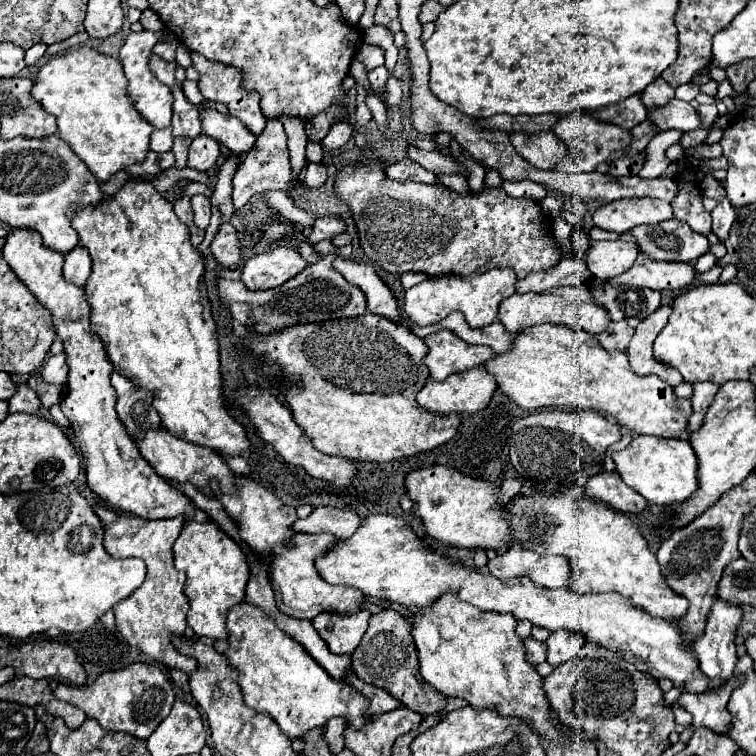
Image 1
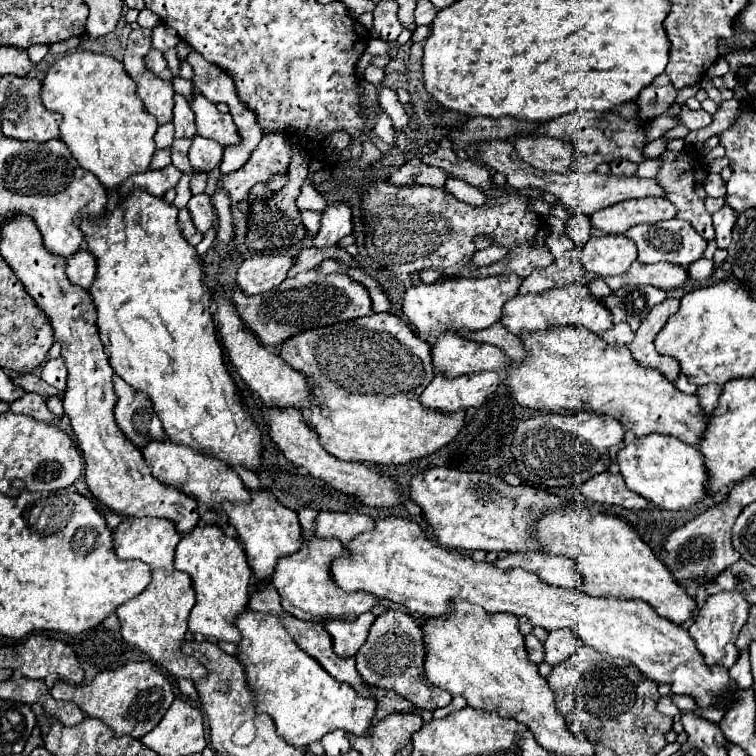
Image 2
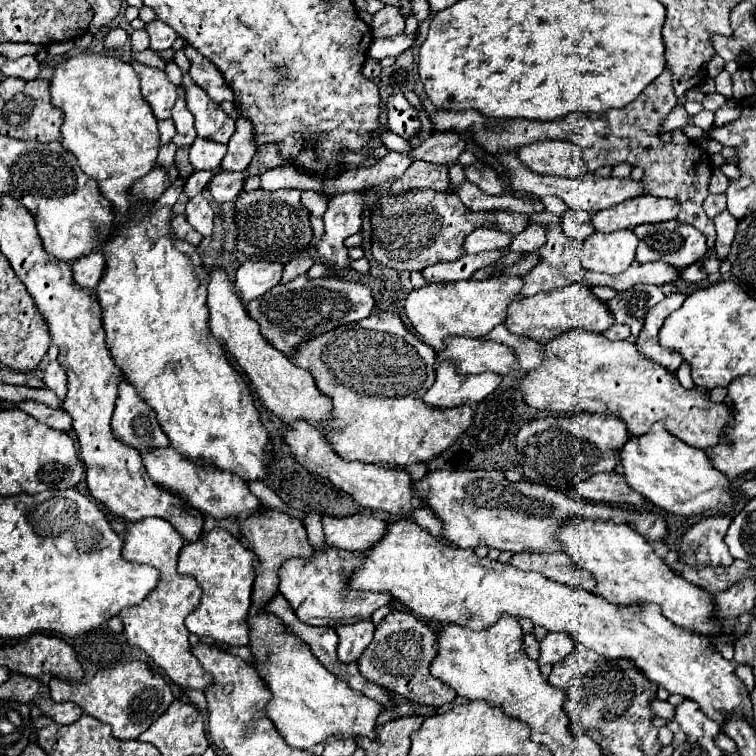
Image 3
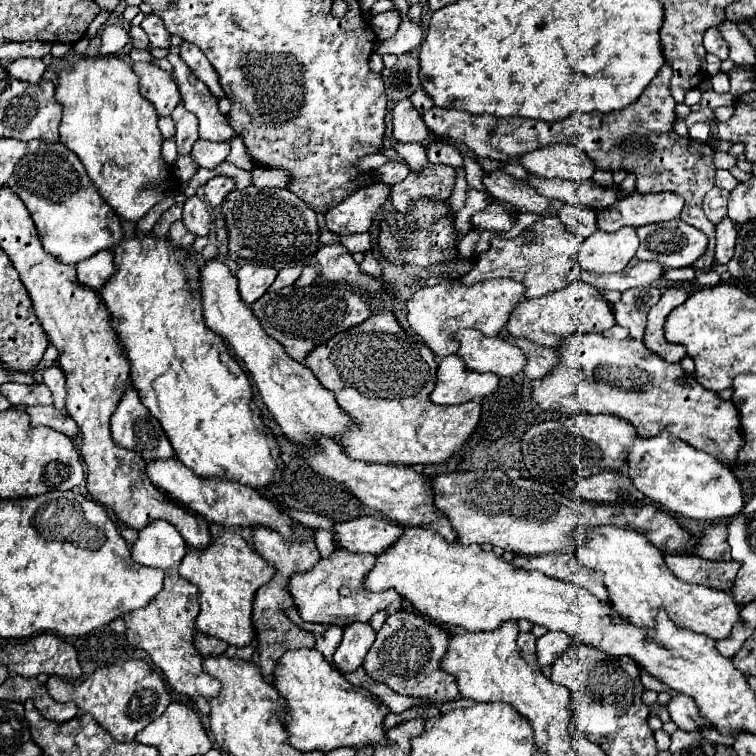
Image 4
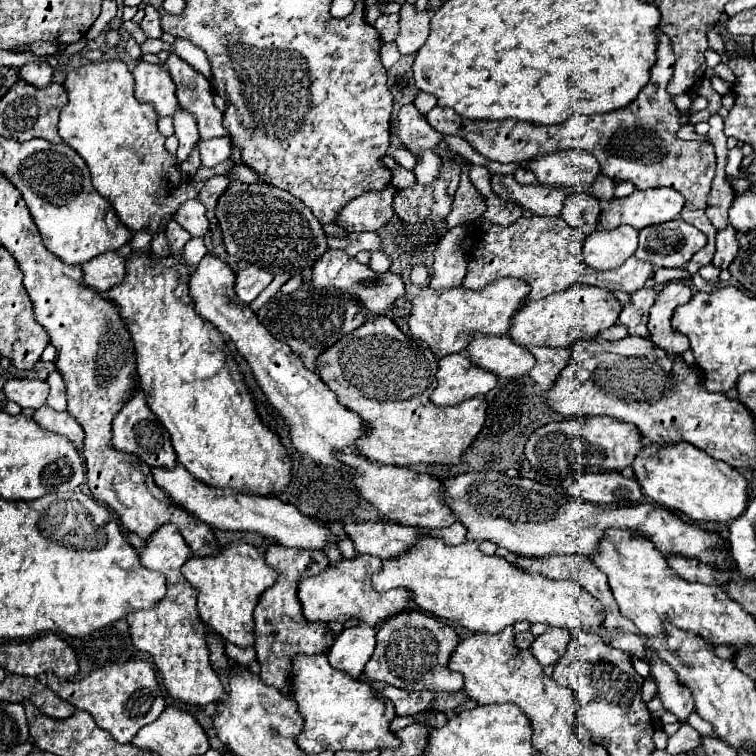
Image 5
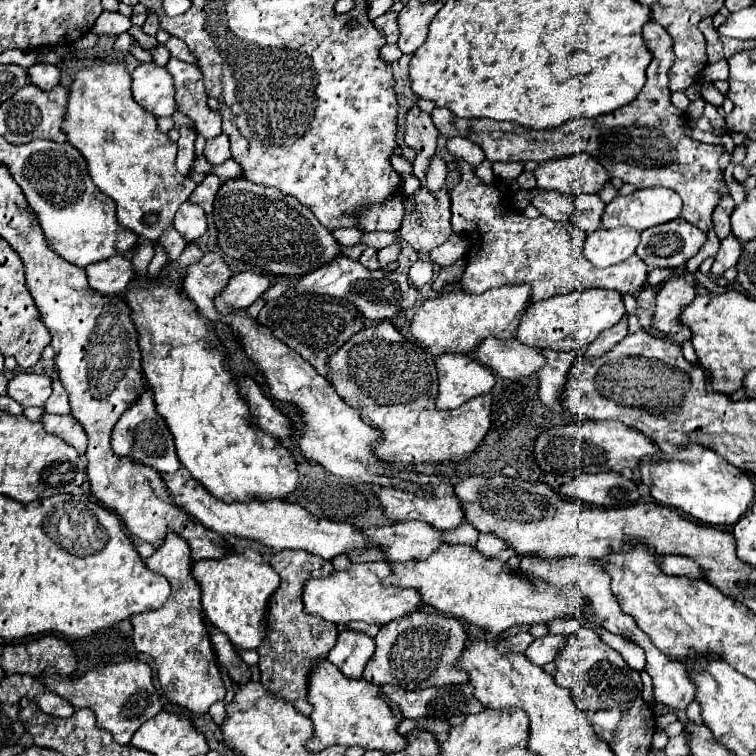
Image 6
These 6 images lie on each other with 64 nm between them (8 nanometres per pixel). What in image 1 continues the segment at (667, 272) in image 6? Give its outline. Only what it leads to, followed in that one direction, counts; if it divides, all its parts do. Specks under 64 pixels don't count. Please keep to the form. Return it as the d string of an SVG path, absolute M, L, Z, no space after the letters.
M706 252L704 256L700 256L700 258L696 260L694 268L696 268L696 272L698 272L698 274L702 274L702 272L708 272L708 270L710 270L714 264L716 264L714 254L712 254L712 252Z

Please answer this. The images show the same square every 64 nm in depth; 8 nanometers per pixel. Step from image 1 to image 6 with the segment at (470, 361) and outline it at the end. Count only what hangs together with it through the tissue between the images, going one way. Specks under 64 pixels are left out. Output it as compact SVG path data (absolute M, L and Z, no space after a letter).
M486 338L482 346L476 348L476 358L480 364L494 370L498 376L516 380L524 376L532 376L546 364L542 352L534 346L526 346L514 340L498 340Z

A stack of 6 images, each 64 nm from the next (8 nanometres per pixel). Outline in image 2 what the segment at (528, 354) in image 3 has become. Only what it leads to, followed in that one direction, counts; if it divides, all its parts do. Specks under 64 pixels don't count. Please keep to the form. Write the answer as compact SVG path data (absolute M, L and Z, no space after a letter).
M502 322L494 324L492 328L486 328L486 330L480 330L480 332L474 332L474 334L464 334L464 336L472 338L476 342L490 342L490 344L502 348L514 362L524 362L528 358L526 348L522 344L522 338L508 332Z

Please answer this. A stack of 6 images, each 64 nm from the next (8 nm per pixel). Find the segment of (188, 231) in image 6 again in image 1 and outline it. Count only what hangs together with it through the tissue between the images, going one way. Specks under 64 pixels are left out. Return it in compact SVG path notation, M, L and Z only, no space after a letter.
M202 194L192 196L192 210L194 210L194 222L200 230L206 230L210 222L210 200Z

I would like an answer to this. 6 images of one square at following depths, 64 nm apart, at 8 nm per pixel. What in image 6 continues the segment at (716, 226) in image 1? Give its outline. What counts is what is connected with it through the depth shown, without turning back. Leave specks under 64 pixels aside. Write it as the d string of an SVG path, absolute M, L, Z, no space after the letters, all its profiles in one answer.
M728 236L722 240L720 244L720 250L716 254L716 260L712 264L712 274L716 276L724 276L724 272L732 266L738 264L738 258L742 254L742 248L740 248L740 242L734 240L734 236Z

